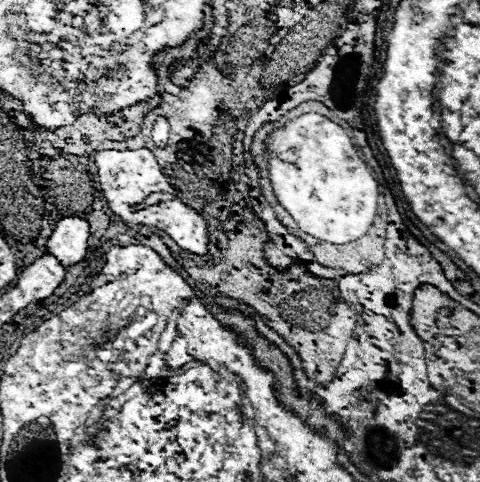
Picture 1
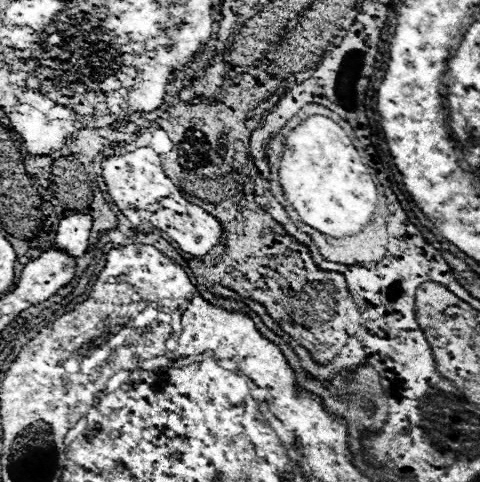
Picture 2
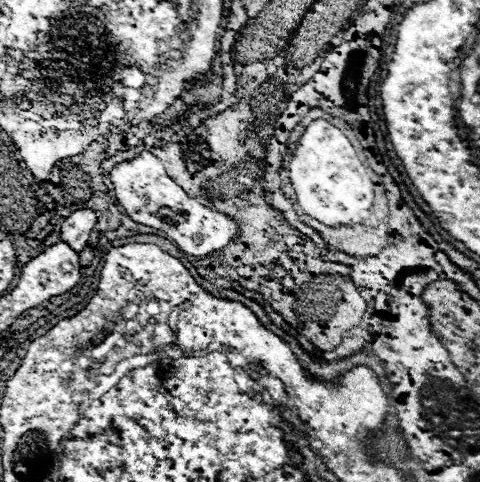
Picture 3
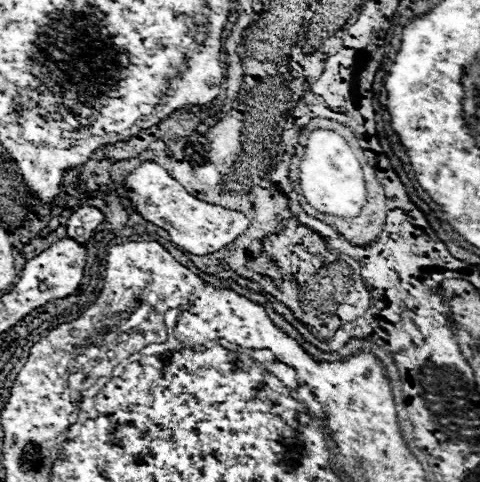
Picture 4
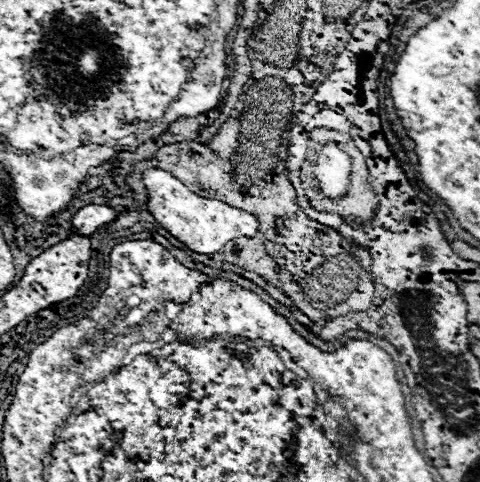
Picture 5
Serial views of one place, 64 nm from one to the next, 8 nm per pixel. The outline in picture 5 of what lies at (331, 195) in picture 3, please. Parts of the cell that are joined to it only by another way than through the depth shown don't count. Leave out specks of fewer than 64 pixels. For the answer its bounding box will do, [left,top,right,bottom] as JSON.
[314,146,350,196]

